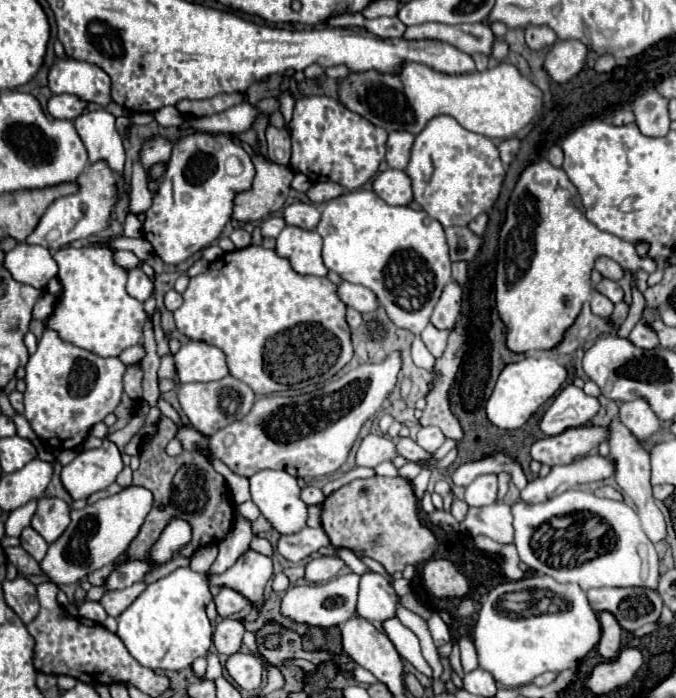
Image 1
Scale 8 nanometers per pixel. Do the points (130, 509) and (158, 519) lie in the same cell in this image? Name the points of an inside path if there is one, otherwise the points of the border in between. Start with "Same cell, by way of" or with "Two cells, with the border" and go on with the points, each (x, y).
Two cells, with the border (114, 562), (127, 551), (129, 544), (135, 539), (135, 536), (138, 536), (145, 518), (152, 510), (153, 494), (146, 488), (132, 485)

